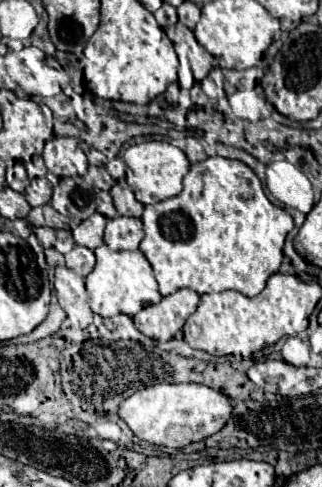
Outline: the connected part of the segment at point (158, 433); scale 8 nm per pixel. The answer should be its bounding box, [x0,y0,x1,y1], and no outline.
[117,383,231,449]

